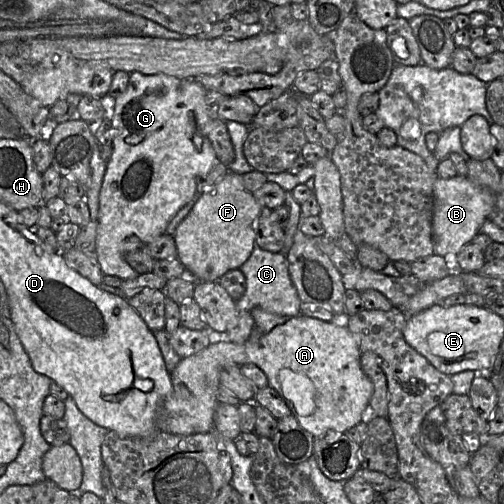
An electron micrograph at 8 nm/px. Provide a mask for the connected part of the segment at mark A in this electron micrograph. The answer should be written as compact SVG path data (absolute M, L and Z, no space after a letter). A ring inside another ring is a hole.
M302 314L288 318L283 324L274 327L254 342L247 340L244 343L229 341L211 343L200 352L182 358L170 372L172 390L162 403L157 416L157 428L159 431L174 435L212 431L216 417L221 368L229 364L241 366L253 363L265 373L268 380L267 386L278 392L300 426L315 438L327 432L345 433L369 415L373 384L361 367L361 353L347 327Z

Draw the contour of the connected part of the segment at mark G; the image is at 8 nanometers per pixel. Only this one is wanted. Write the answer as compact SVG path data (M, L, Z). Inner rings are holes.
M133 72L130 74L127 89L116 98L110 114L110 121L112 126L117 130L117 135L112 144L113 151L107 161L105 175L99 192L99 209L96 220L97 236L95 254L104 275L117 276L122 280L138 277L140 274L124 259L125 254L136 249L144 248L147 244L164 234L169 222L175 214L196 195L198 186L205 179L207 174L216 164L221 163L208 137L211 131L211 121L217 118L217 105L210 106L207 104L207 93L208 91L206 88L193 79L178 79L163 74L145 75L140 72Z

